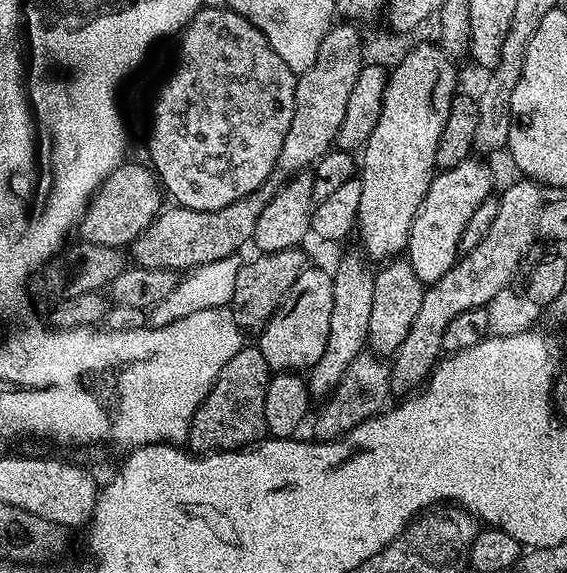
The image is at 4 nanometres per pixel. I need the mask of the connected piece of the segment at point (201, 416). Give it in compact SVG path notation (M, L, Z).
M242 346L239 354L219 370L219 378L195 410L189 427L188 451L193 454L236 452L256 445L266 435L263 402L267 398L270 379L271 369L260 347Z

